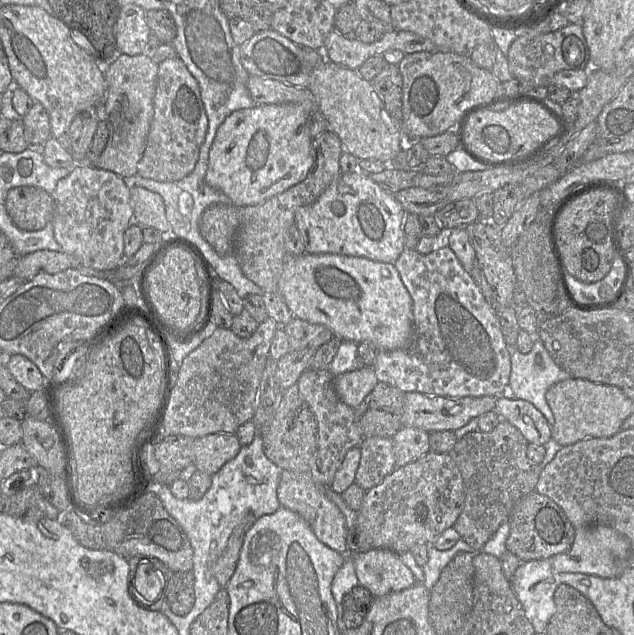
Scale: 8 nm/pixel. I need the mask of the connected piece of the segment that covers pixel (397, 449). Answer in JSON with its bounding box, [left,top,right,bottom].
[392,427,429,468]

